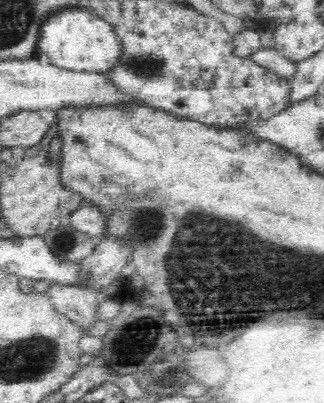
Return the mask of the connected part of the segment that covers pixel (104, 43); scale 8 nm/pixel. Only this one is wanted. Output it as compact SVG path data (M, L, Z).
M86 5L64 8L48 16L48 20L42 24L37 42L37 54L53 66L72 72L88 72L94 74L108 74L114 71L120 64L123 56L122 39L116 34L115 26L101 19Z

